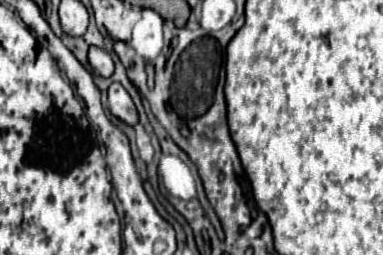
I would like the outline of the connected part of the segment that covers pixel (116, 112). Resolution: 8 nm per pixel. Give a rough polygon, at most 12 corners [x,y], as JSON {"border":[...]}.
{"border":[[124,86],[108,88],[108,110],[130,126],[138,124],[136,106]]}

